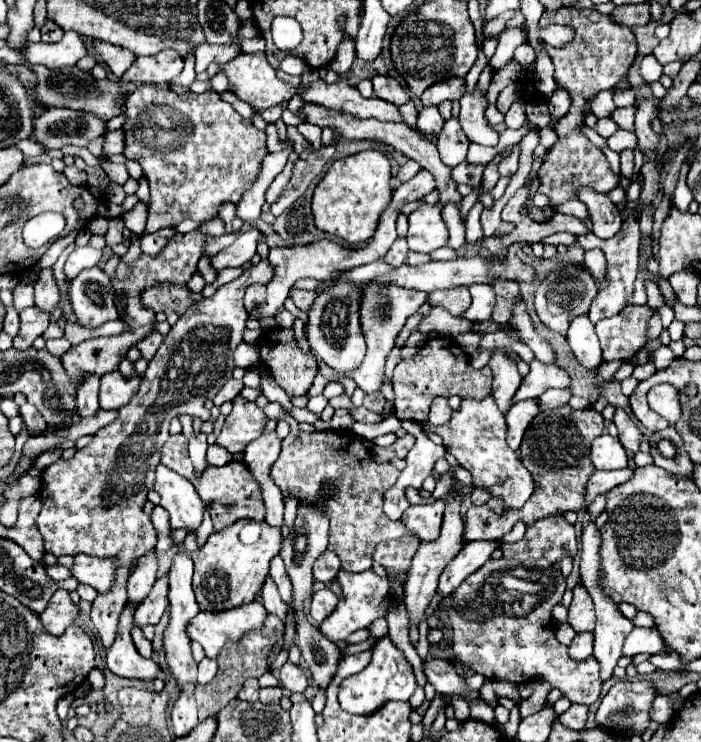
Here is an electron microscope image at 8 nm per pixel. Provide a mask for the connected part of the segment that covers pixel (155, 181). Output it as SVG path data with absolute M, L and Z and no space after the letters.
M138 86L126 100L126 122L124 130L124 156L136 160L150 184L150 208L146 232L156 232L160 228L174 228L186 218L196 222L212 220L218 214L218 206L224 202L240 202L242 194L256 182L262 160L268 154L266 146L260 142L262 132L246 118L242 118L220 94L206 90L204 94L176 94L166 86Z

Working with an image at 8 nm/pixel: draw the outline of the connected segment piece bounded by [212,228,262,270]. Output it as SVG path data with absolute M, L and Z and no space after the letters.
M250 228L242 234L238 234L238 238L232 246L228 246L224 252L220 252L216 258L212 258L214 268L216 270L242 268L256 254L256 246L258 246L260 238L262 238L262 232L258 228Z

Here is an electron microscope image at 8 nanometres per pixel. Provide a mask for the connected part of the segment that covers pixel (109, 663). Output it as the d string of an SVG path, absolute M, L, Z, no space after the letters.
M124 606L118 620L118 634L110 648L106 648L106 668L124 678L142 678L150 680L160 674L160 668L154 660L142 658L130 638L132 616L136 606Z

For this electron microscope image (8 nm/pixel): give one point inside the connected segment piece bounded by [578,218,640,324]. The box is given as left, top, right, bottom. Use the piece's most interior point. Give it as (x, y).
(622, 251)

